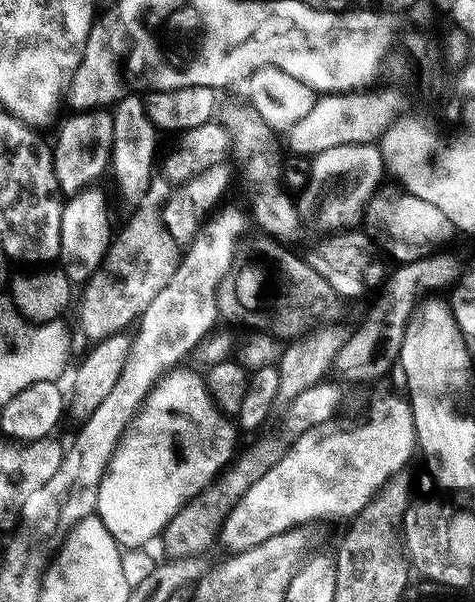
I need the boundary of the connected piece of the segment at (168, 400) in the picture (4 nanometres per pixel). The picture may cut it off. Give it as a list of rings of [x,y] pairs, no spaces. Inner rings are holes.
[[[185,368],[166,370],[149,389],[145,401],[138,407],[132,421],[125,427],[124,434],[118,439],[109,466],[106,467],[101,483],[95,491],[95,513],[103,520],[107,532],[111,532],[117,545],[122,548],[148,547],[148,542],[162,533],[165,525],[185,502],[194,497],[214,477],[220,466],[217,459],[209,458],[209,449],[212,446],[221,442],[223,453],[234,453],[234,427],[217,426],[223,421],[223,416],[209,399],[204,377],[200,373],[197,375],[193,370],[181,369]]]

